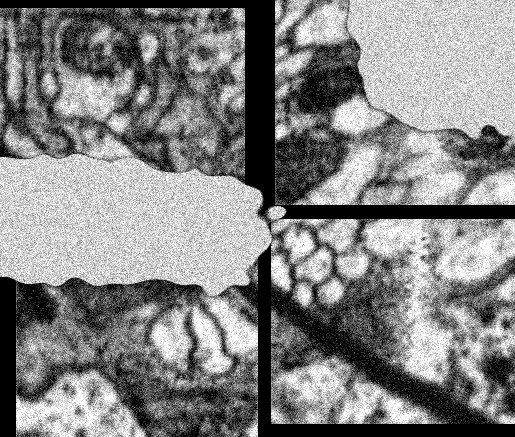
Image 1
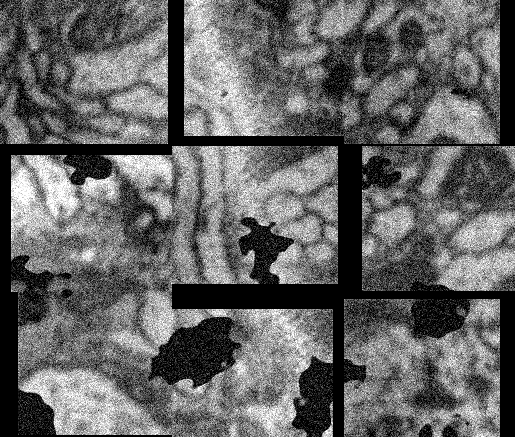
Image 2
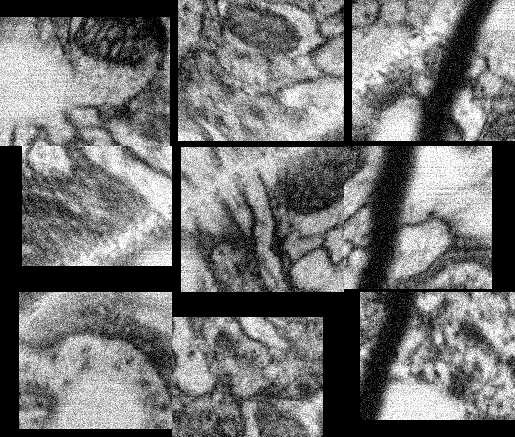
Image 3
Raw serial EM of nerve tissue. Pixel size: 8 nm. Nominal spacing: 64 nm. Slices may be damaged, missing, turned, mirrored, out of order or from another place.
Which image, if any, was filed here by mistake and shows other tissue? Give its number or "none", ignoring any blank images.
none

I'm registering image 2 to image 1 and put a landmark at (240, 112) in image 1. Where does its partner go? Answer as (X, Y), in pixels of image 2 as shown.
(298, 66)

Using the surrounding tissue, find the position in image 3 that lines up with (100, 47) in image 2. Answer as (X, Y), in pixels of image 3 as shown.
(103, 54)

